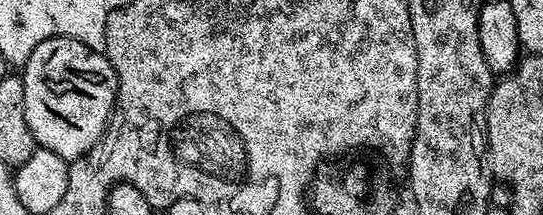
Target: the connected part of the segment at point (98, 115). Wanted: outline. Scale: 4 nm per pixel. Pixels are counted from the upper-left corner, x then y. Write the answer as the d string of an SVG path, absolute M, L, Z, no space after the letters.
M55 36L46 42L42 42L32 51L30 58L22 65L22 79L24 82L24 93L26 94L26 126L30 126L30 134L36 140L39 147L58 154L58 158L69 162L82 158L86 153L99 145L104 129L108 126L108 120L112 116L112 108L116 105L116 71L110 66L107 56L103 52L95 52L93 48L86 47L80 40Z

